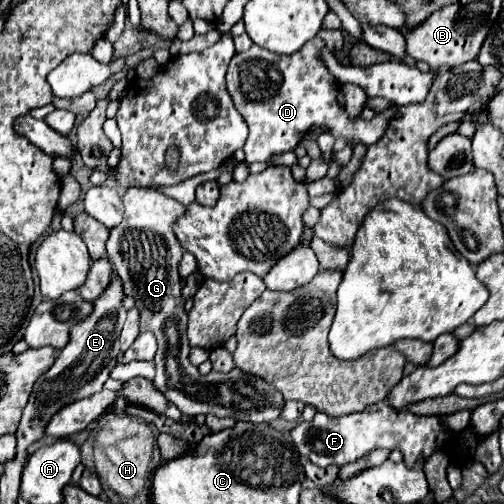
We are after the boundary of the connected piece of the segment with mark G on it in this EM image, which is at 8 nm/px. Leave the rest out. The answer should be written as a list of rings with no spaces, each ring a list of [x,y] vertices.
[[[130,187],[124,197],[124,219],[120,225],[110,229],[110,237],[106,241],[106,257],[116,267],[116,273],[124,281],[124,293],[136,301],[136,307],[140,311],[140,331],[152,331],[158,339],[158,351],[154,357],[156,363],[156,389],[168,399],[168,403],[176,405],[184,415],[216,415],[216,417],[234,417],[240,421],[250,423],[270,423],[272,419],[280,417],[280,407],[284,405],[282,395],[268,385],[264,379],[244,373],[238,367],[230,373],[218,373],[218,377],[204,377],[200,375],[198,367],[192,367],[188,361],[188,337],[186,337],[186,323],[188,313],[184,309],[184,297],[182,297],[182,285],[178,277],[178,263],[182,259],[184,249],[180,247],[176,235],[172,233],[172,223],[184,213],[184,205],[178,203],[172,197],[162,195],[156,189],[138,189]]]

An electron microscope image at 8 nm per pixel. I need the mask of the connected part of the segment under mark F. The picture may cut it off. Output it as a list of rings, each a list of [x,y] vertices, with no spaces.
[[[374,403],[364,411],[348,413],[344,417],[328,417],[326,413],[316,413],[312,421],[300,421],[290,433],[292,443],[300,455],[308,457],[318,467],[328,465],[346,465],[360,455],[370,453],[372,449],[398,449],[404,455],[404,463],[412,467],[420,455],[430,457],[436,449],[442,449],[450,441],[450,433],[440,425],[440,419],[434,415],[414,415],[410,411],[392,411],[386,403]]]

